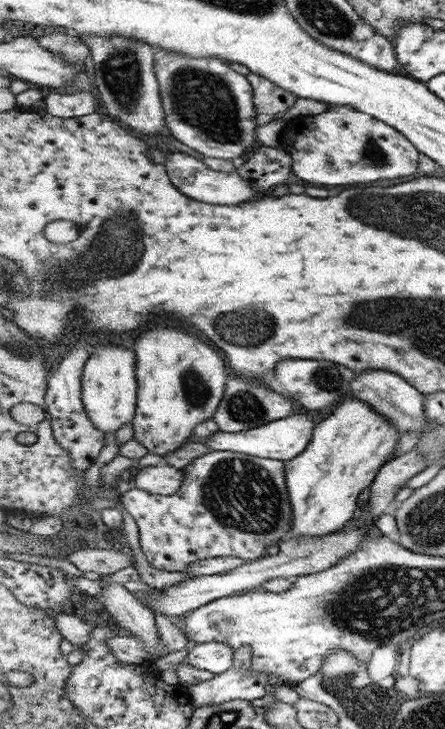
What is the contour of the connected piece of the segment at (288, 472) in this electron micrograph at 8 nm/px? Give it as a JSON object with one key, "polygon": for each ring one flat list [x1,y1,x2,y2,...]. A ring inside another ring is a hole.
{"polygon":[[354,396,340,402,338,408,326,418,317,420,307,447,294,458,285,462,285,481,289,498,293,507,293,526,286,537,317,537,330,534,344,528,355,518,354,508,358,502,358,494,372,486,379,476,378,470,386,464,401,440,401,432,384,415,373,409,369,402]]}

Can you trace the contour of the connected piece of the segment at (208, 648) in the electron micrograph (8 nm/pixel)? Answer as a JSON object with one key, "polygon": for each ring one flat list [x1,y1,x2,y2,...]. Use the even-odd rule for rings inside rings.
{"polygon":[[224,642,200,643,186,656,186,661,216,674,222,674,235,666,237,648]]}

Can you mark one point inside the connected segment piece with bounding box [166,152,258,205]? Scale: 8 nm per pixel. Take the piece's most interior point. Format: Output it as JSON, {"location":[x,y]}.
{"location":[194,177]}

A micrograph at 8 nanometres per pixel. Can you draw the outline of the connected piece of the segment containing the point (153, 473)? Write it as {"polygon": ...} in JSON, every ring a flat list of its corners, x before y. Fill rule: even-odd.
{"polygon":[[162,464,143,468,136,476,137,487,166,497,180,492,186,475,184,469]]}

